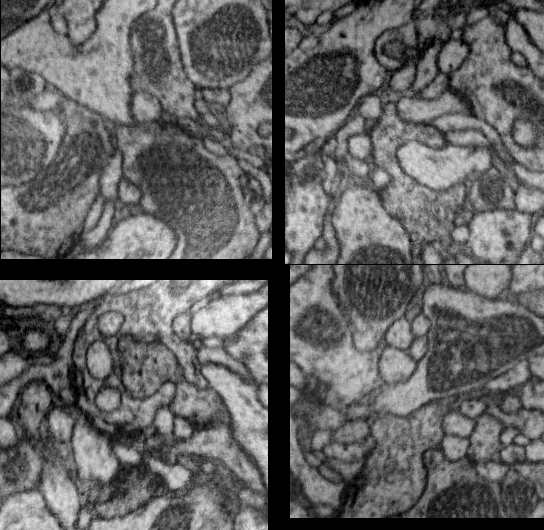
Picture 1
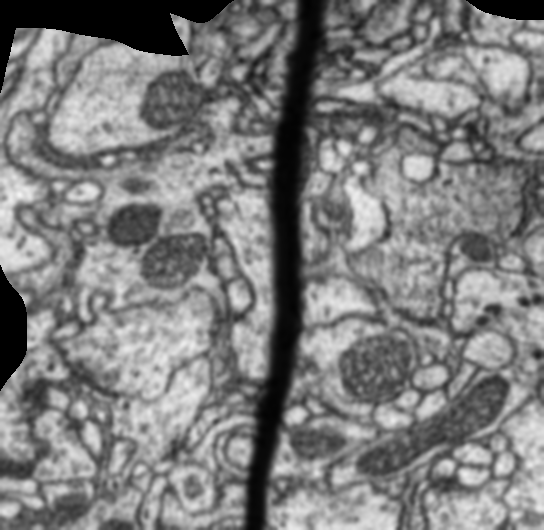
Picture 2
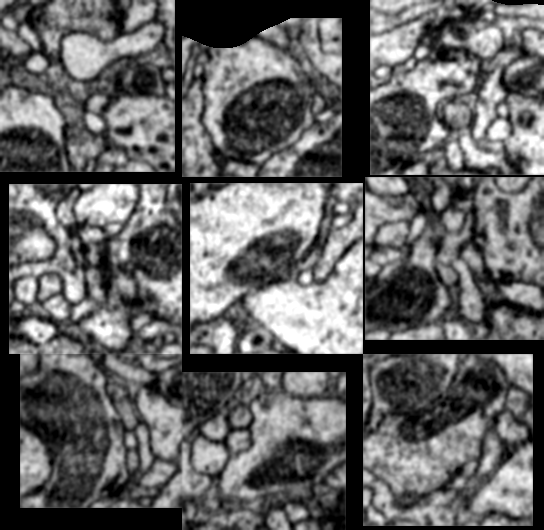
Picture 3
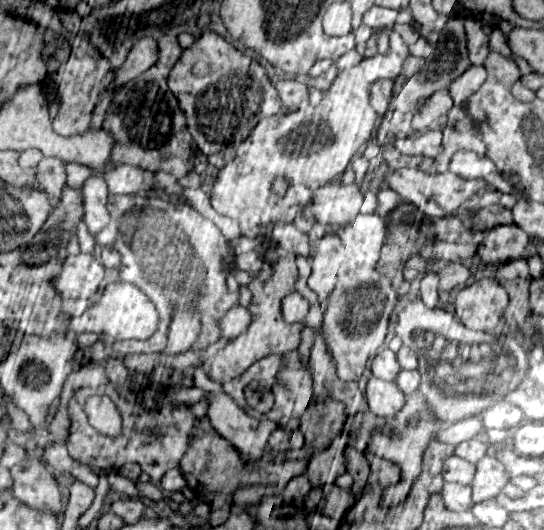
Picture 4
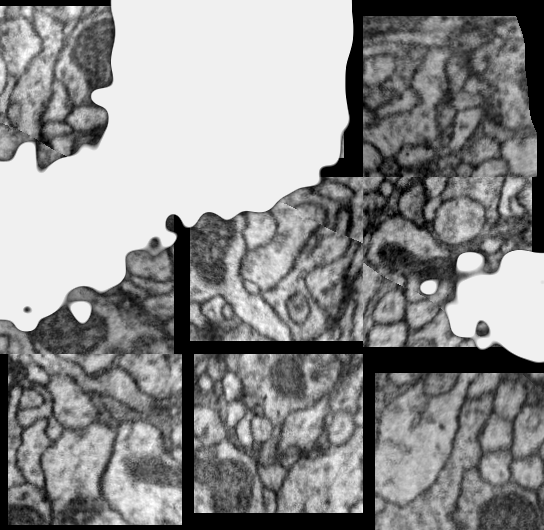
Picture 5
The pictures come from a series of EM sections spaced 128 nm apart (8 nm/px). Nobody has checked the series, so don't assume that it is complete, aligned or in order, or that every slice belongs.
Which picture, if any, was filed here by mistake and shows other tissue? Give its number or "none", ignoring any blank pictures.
none

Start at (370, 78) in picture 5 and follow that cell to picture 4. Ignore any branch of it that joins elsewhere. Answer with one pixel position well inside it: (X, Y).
(439, 104)

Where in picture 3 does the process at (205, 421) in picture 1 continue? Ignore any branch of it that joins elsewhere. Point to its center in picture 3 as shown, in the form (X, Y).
(50, 284)

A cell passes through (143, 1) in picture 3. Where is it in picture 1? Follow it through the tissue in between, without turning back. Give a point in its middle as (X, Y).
(474, 138)

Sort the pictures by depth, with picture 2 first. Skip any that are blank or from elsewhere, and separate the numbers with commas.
2, 3, 1, 4, 5

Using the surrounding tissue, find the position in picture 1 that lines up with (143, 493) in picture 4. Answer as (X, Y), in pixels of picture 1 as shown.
(148, 446)

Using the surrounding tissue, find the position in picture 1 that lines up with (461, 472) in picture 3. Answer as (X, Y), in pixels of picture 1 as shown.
(77, 240)

